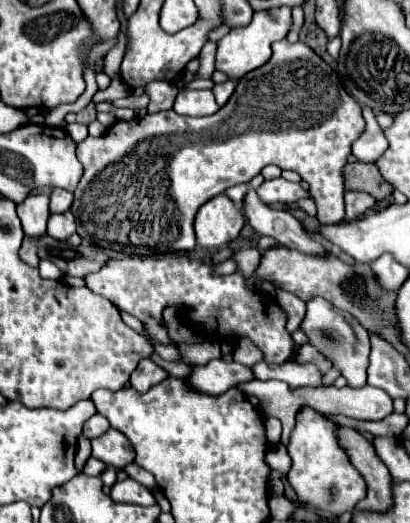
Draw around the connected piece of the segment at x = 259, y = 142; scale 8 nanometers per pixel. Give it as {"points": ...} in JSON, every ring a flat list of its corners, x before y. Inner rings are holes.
{"points":[[282,39,274,43,272,51,270,63,246,73,230,101,210,117,192,119,174,111,160,111,132,121,118,121,102,137,86,137,78,143,76,155,84,165,84,175,74,191,70,209,78,223,78,235,100,249,138,257,192,251,196,245,196,211,228,187,248,183,266,165,296,171,308,183,320,223,334,225,344,221,342,167,350,155,352,141,364,131,362,107,344,91,338,75,308,45]]}

